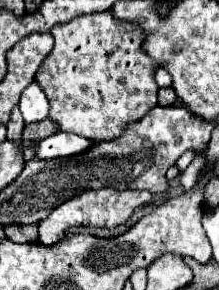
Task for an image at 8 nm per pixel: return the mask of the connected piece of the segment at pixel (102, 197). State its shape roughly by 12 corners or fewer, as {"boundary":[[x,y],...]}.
{"boundary":[[101,188],[57,206],[39,222],[55,244],[71,226],[116,226],[151,192]]}

